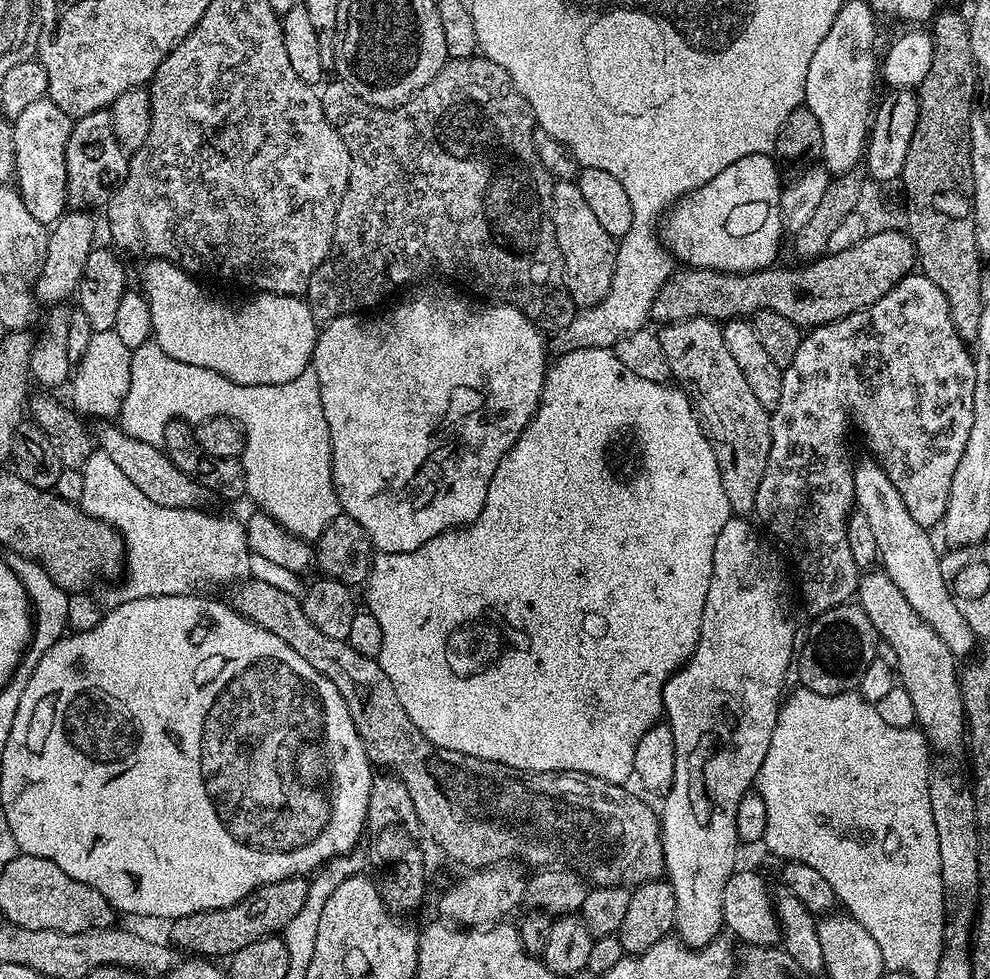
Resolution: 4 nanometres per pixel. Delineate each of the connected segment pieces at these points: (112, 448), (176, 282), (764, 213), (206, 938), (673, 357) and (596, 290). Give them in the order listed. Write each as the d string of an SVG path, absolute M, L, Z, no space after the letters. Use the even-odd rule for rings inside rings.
M104 422L99 426L99 430L96 430L99 449L117 463L117 467L126 478L129 478L150 502L167 508L200 508L203 505L206 490L201 486L199 479L174 466L171 457L161 447L131 438L115 423Z
M152 258L144 268L142 293L149 302L150 318L153 319L152 336L154 342L170 358L186 362L190 366L202 366L222 374L239 384L258 386L259 384L285 384L312 363L312 352L316 348L318 325L310 314L307 299L299 296L283 296L273 292L253 295L253 300L245 302L241 308L227 308L216 300L200 293L193 277L168 260Z
M750 154L734 162L734 166L726 166L718 178L680 197L662 220L662 243L665 249L681 265L690 268L745 273L773 267L777 263L776 247L780 244L780 235L785 235L786 232L784 220L780 216L782 183L780 184L780 176L776 173L775 163L777 161L771 155Z
M291 876L278 882L270 882L257 888L255 893L247 896L245 900L240 900L237 904L231 904L225 908L215 908L205 912L195 912L179 916L176 920L171 921L172 928L171 943L175 945L181 953L195 954L200 958L216 958L212 956L224 956L230 958L242 946L250 946L250 942L258 942L263 936L274 936L283 933L284 928L290 923L298 912L305 905L309 881L304 876Z
M690 318L686 322L665 324L658 332L662 342L662 350L666 353L666 362L670 362L671 379L682 389L692 402L696 415L700 417L708 440L712 443L714 454L718 458L718 470L722 478L722 490L726 494L726 502L730 502L733 513L748 514L756 507L758 486L762 486L762 474L766 474L768 447L772 445L772 425L770 412L754 398L750 386L746 386L746 378L742 370L738 370L738 362L726 350L724 329L717 321L706 318Z
M557 180L553 183L552 217L572 303L580 310L601 304L610 290L610 282L614 282L617 241L606 234L598 218L594 218L594 210L590 210L586 198L582 198L579 183L570 180Z

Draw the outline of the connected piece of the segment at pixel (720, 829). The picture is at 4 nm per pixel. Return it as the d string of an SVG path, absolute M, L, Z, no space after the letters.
M733 518L722 526L722 534L718 534L718 542L714 542L714 566L710 574L710 590L706 590L706 606L700 619L700 637L696 649L690 659L666 682L664 687L664 710L668 728L673 734L674 742L674 774L673 782L663 793L664 805L658 808L660 817L660 841L664 847L665 861L672 860L732 860L736 856L736 815L738 802L756 783L756 776L762 770L762 762L770 750L770 738L774 734L776 719L780 713L784 679L790 676L790 665L794 660L794 644L792 648L792 608L788 605L788 584L784 581L784 564L780 556L747 524L747 519Z

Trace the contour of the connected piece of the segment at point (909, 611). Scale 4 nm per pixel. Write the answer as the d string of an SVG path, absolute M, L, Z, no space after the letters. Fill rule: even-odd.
M868 570L859 577L855 599L860 608L875 626L879 639L888 643L896 655L894 668L898 673L898 684L910 694L914 702L916 724L922 729L929 745L940 752L956 752L966 744L966 717L960 693L960 675L957 657L930 630L928 623L906 602L906 594L894 586L894 582L882 570Z

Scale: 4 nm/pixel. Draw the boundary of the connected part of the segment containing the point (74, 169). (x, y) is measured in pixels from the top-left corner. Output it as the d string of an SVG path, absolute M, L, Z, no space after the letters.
M104 109L102 111L95 111L94 114L88 114L79 117L72 125L70 139L66 146L66 172L67 172L67 202L68 208L73 211L87 211L92 210L92 207L100 205L100 207L111 197L116 185L119 185L124 180L128 173L129 155L124 151L124 148L117 140L117 135L114 134L113 118L111 111Z

